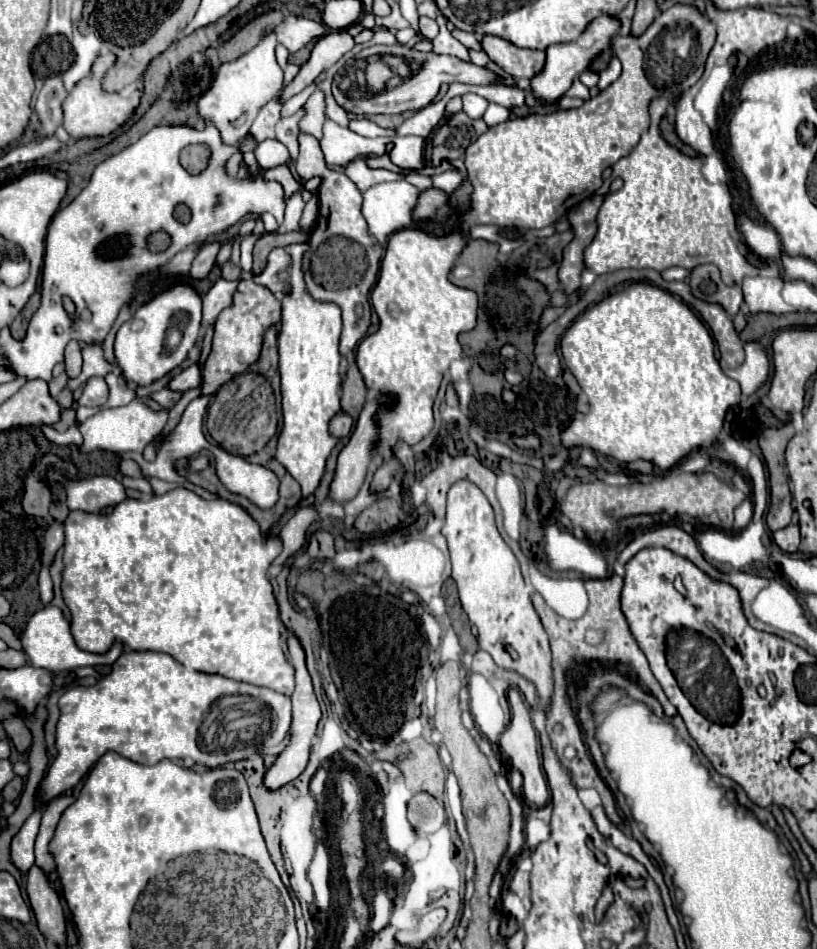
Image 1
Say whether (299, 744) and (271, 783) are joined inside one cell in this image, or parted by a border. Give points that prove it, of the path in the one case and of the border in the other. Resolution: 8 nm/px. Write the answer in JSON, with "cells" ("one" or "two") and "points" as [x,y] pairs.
{"cells":"one","points":[[284,764]]}

